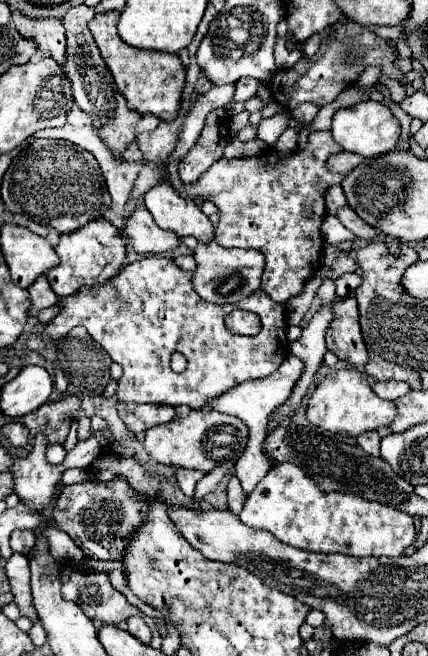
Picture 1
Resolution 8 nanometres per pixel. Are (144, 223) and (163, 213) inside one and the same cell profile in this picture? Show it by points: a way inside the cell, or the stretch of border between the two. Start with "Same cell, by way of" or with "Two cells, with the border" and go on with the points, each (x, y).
Two cells, with the border (143, 205), (150, 211), (155, 223), (160, 228), (173, 230), (182, 239)

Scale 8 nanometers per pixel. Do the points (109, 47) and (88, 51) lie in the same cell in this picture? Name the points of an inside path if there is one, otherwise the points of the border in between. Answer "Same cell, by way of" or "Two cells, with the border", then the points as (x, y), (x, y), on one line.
Two cells, with the border (97, 13), (89, 25), (91, 35), (94, 36), (100, 54), (106, 66), (110, 69), (118, 90), (126, 98), (127, 105), (142, 115)

